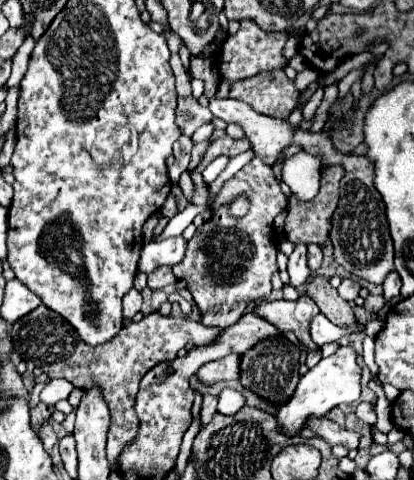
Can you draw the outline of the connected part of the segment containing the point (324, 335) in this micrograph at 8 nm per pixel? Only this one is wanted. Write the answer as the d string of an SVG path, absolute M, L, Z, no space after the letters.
M317 314L313 320L311 320L311 340L321 348L323 344L327 342L337 342L341 340L345 334L351 334L360 332L364 328L359 324L355 323L350 327L341 328L341 326L335 326L331 320L327 320L323 314Z

